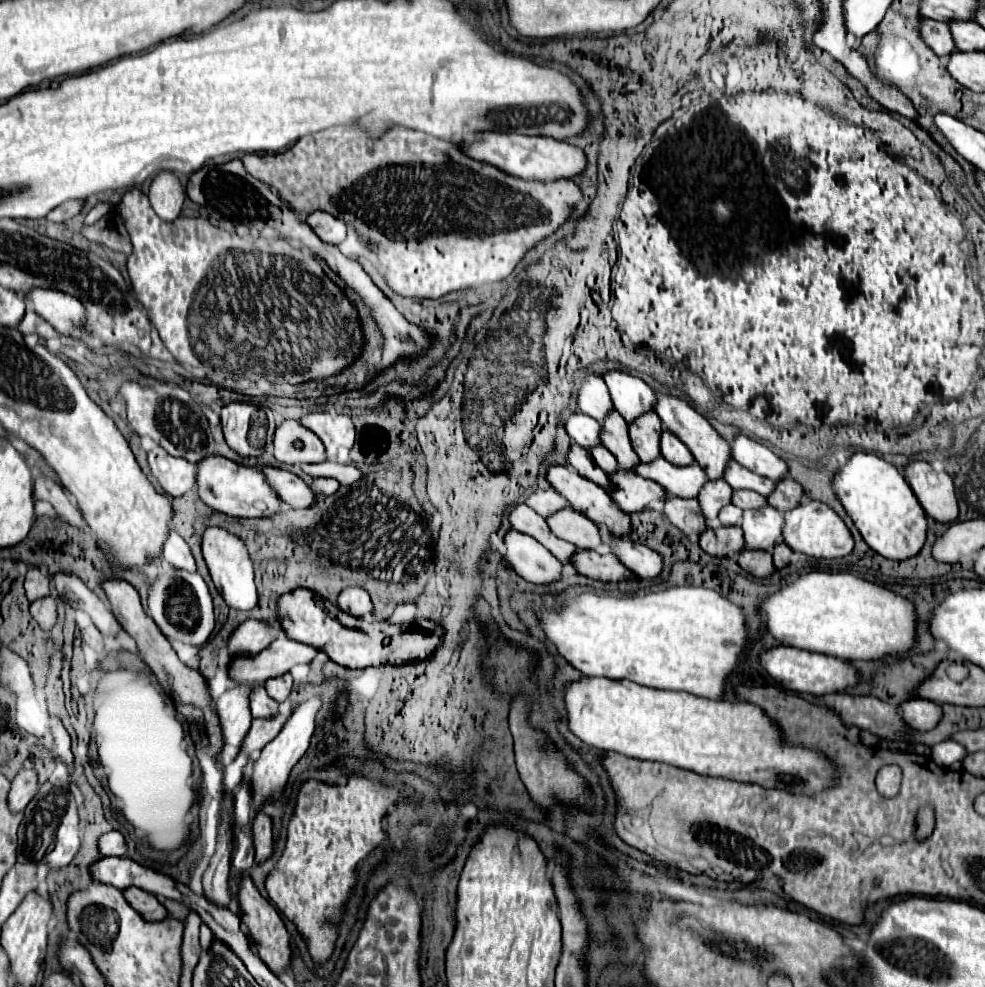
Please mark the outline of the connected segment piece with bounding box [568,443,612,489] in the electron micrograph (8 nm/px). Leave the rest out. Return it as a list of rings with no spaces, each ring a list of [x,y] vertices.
[[[576,443],[572,445],[572,449],[570,449],[570,453],[568,453],[568,465],[572,465],[582,477],[598,483],[600,487],[604,487],[604,489],[610,489],[610,487],[612,487],[612,481],[610,481],[608,475],[594,463],[590,451],[578,447]]]

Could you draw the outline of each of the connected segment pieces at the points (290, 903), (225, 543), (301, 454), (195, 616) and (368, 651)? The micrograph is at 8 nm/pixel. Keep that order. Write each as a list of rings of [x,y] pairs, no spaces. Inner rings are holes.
[[[352,777],[346,785],[324,785],[320,781],[308,781],[302,785],[294,817],[288,825],[288,843],[282,857],[276,863],[276,869],[266,879],[266,891],[270,901],[284,913],[290,921],[294,921],[308,937],[310,953],[316,963],[326,961],[332,955],[336,931],[332,923],[340,919],[340,907],[348,899],[354,887],[354,871],[368,857],[368,853],[384,839],[384,815],[386,811],[398,803],[402,797],[408,797],[408,789],[394,789],[378,781],[370,781],[366,777]]]
[[[208,527],[202,539],[202,555],[210,569],[212,581],[220,591],[220,595],[224,597],[224,601],[236,609],[252,609],[258,597],[256,597],[256,585],[254,585],[254,567],[244,541],[222,527]]]
[[[288,419],[280,427],[276,427],[276,435],[274,435],[274,457],[276,457],[276,461],[286,463],[286,465],[304,465],[304,463],[324,461],[326,455],[324,455],[322,441],[316,437],[316,451],[308,449],[308,445],[314,441],[306,439],[304,433],[310,433],[310,431],[298,419]],[[296,441],[302,441],[304,449],[296,449],[294,447]]]
[[[152,561],[152,565],[158,569],[158,579],[150,587],[148,597],[148,613],[158,625],[158,629],[164,633],[168,641],[180,641],[184,645],[200,647],[206,643],[210,633],[214,631],[214,607],[212,597],[208,591],[208,585],[196,571],[190,575],[188,571],[172,571],[172,575],[164,569],[164,561]]]
[[[298,589],[292,591],[290,595],[284,595],[282,601],[278,601],[278,617],[290,639],[302,641],[326,653],[332,661],[348,669],[366,669],[366,667],[384,667],[384,665],[396,667],[396,665],[418,663],[430,659],[434,651],[442,645],[440,631],[400,633],[392,621],[368,623],[364,619],[344,615],[342,609],[334,607],[330,601],[308,589]]]

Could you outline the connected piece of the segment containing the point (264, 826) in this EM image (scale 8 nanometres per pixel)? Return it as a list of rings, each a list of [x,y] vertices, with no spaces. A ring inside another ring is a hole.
[[[264,807],[256,811],[254,819],[254,849],[256,863],[264,863],[272,855],[272,821],[266,815]]]

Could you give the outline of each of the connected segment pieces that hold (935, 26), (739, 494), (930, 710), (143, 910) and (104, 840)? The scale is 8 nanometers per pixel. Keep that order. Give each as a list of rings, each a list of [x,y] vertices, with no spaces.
[[[922,19],[922,37],[938,57],[950,57],[956,51],[948,23]]]
[[[734,491],[734,499],[732,503],[740,509],[760,509],[764,505],[768,505],[766,497],[754,493],[754,491]]]
[[[912,699],[900,705],[904,721],[918,731],[934,729],[942,719],[942,707],[928,699]]]
[[[128,887],[126,891],[122,891],[124,899],[128,901],[128,905],[146,921],[162,921],[166,917],[166,909],[162,907],[162,903],[152,895],[146,893],[138,887]]]
[[[108,831],[98,839],[98,851],[102,857],[124,857],[126,855],[126,843],[122,839],[122,833]]]

